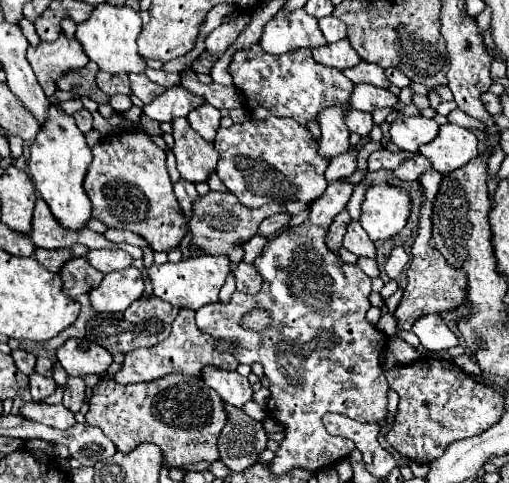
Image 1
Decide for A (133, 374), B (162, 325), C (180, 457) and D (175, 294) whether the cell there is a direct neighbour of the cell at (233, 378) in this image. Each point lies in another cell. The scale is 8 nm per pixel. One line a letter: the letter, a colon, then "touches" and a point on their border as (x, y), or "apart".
A: touches (217, 369)
B: apart
C: touches (214, 390)
D: apart

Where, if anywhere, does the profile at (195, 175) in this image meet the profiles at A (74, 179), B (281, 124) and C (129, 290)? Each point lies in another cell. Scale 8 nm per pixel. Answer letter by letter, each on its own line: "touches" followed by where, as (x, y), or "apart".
A: apart
B: touches (218, 153)
C: apart

